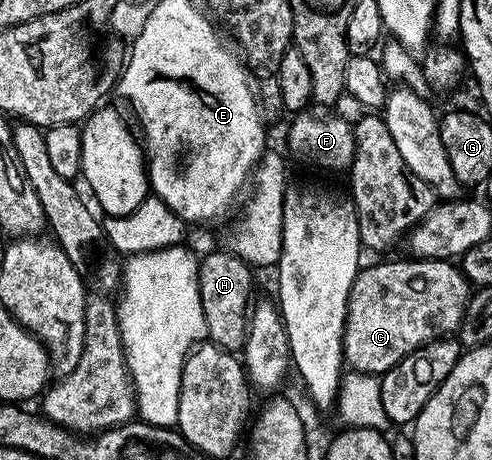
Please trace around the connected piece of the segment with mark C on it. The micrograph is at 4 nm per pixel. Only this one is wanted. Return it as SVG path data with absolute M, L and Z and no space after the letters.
M405 258L395 263L378 263L375 267L363 266L354 278L346 306L346 332L342 334L342 358L351 371L363 371L366 375L381 377L425 343L453 336L457 332L470 299L471 284L466 282L461 270L453 262Z

